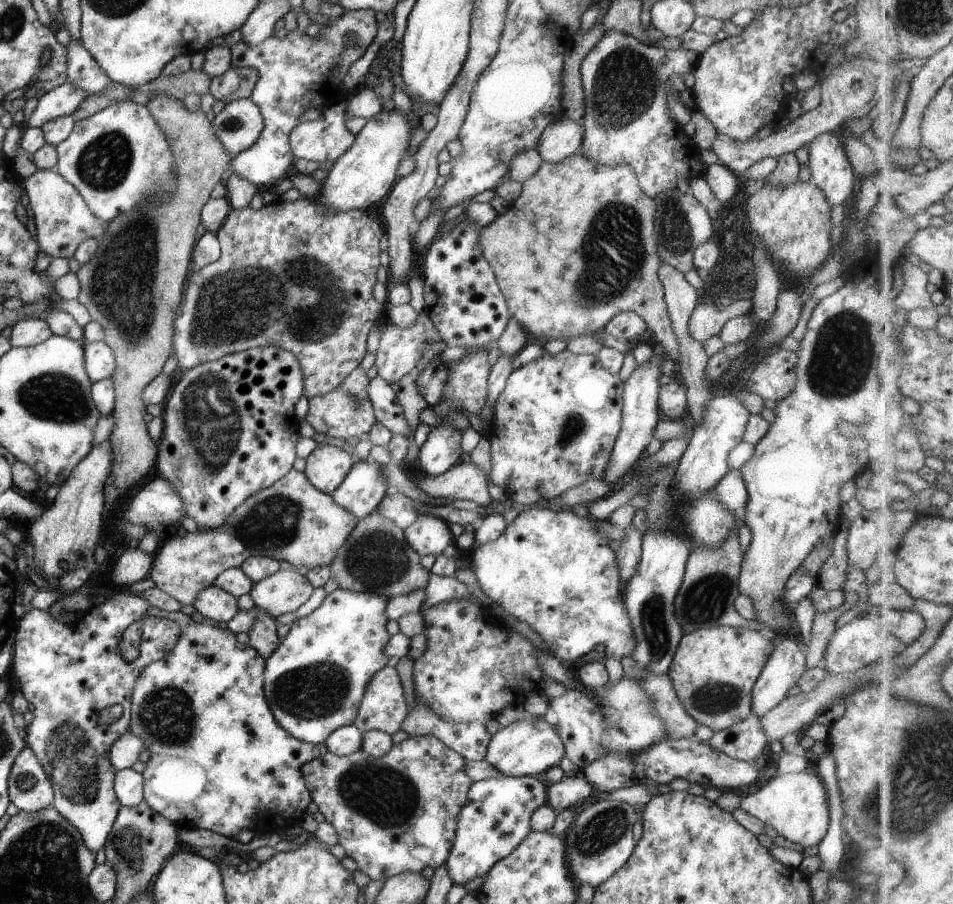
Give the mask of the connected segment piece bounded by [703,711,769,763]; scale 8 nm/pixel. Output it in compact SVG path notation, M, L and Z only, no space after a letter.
M753 711L732 727L713 732L711 738L703 742L732 759L748 763L759 761L763 748L769 743Z

